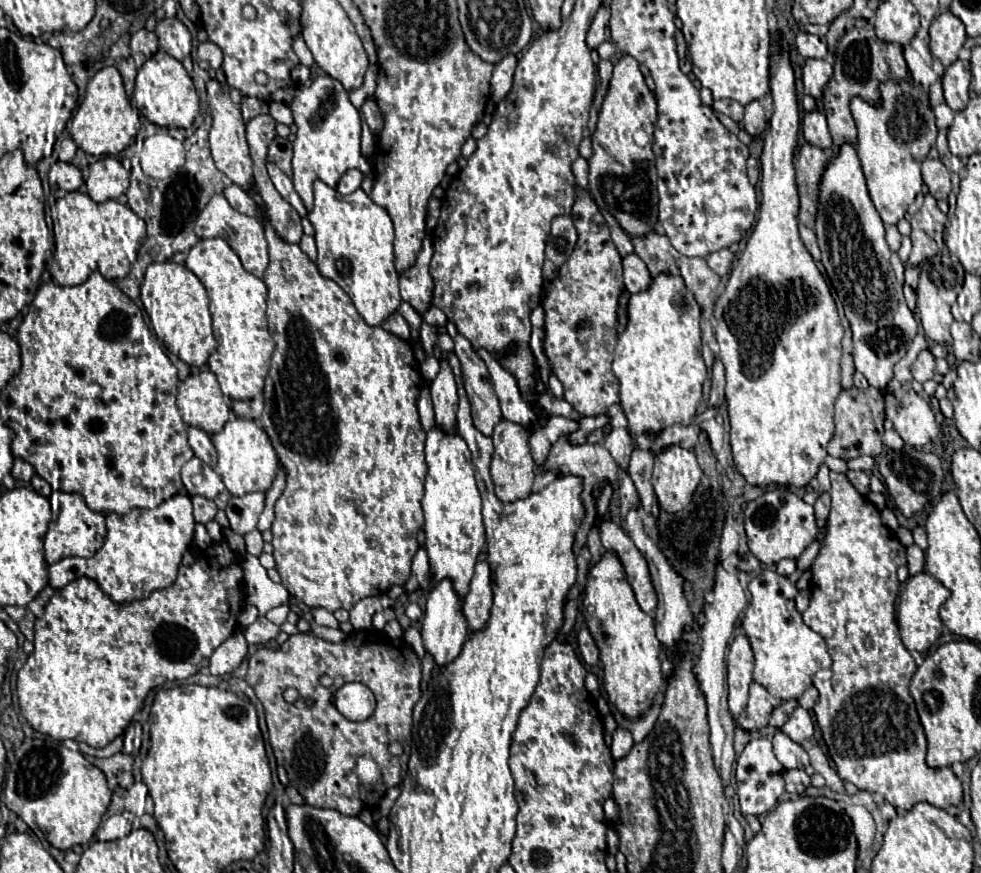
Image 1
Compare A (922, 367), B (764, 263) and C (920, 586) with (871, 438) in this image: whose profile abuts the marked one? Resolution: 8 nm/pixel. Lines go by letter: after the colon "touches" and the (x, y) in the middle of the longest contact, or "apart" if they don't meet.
A: apart
B: touches (833, 422)
C: apart

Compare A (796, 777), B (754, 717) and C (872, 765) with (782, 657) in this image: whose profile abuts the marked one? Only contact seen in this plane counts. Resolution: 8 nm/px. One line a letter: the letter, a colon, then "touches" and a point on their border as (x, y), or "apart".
A: apart
B: touches (767, 690)
C: touches (824, 641)

